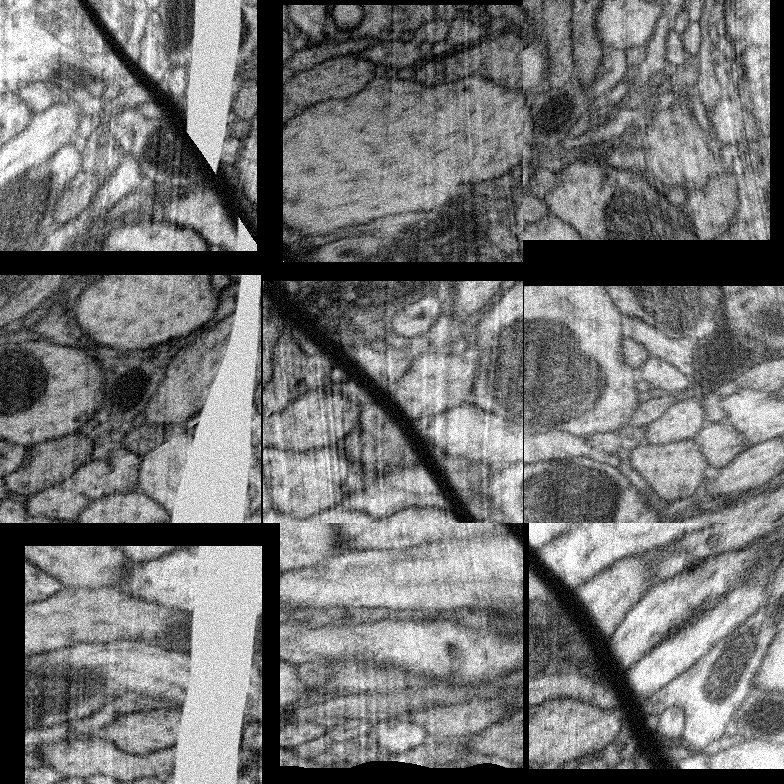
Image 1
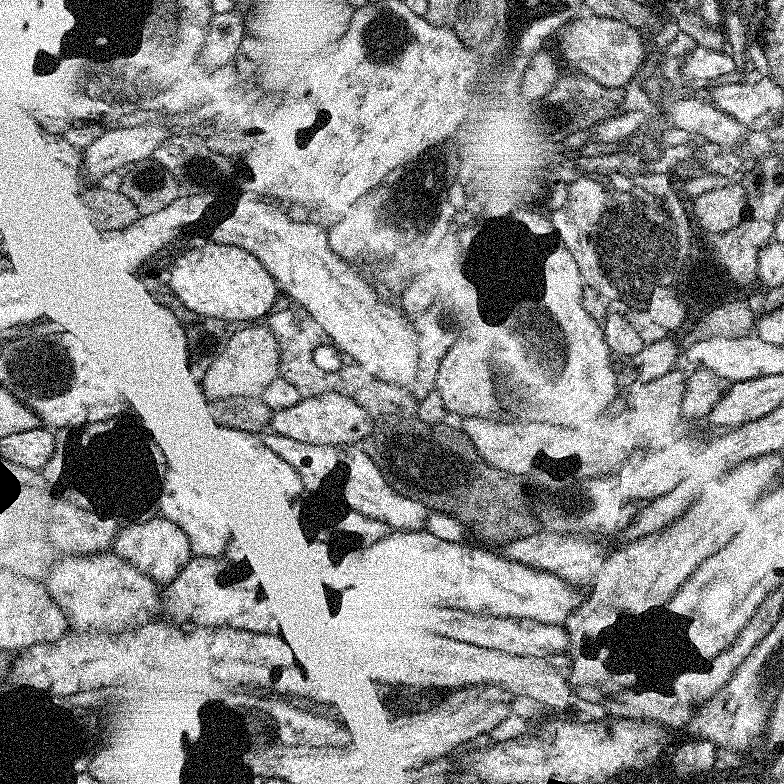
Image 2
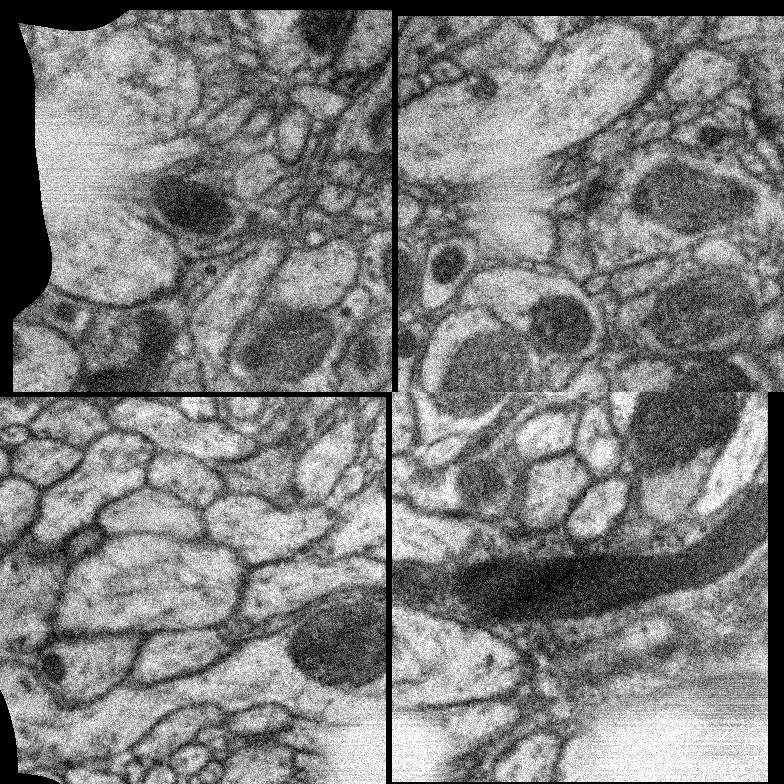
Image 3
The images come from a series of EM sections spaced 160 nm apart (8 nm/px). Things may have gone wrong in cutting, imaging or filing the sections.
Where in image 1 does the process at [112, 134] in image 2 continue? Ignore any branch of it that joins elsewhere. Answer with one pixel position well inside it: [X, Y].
[49, 132]

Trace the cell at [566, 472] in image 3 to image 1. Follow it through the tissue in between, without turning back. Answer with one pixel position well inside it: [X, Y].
[674, 470]

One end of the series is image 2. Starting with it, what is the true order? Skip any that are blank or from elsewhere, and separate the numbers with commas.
2, 1, 3

